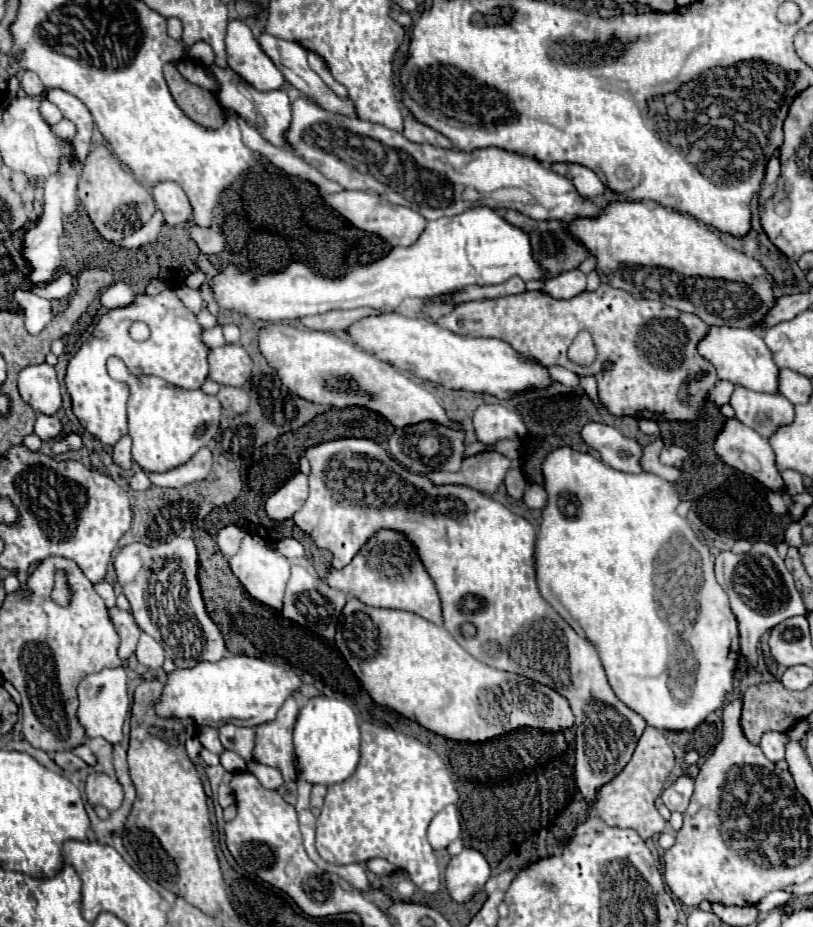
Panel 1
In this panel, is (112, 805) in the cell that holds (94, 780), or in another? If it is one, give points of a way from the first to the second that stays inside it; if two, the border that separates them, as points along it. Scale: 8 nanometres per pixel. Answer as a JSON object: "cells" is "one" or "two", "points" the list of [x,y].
{"cells":"one","points":[[107,789]]}

